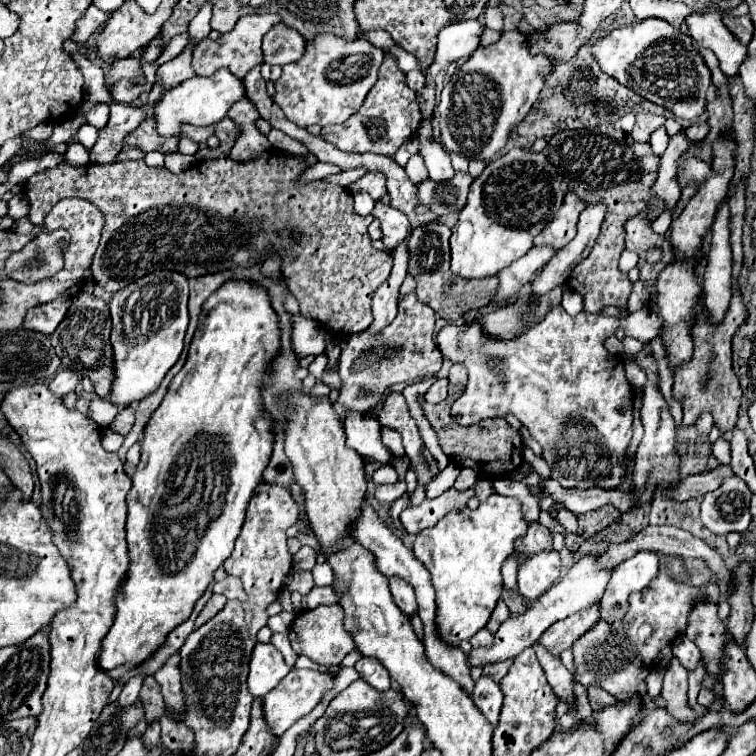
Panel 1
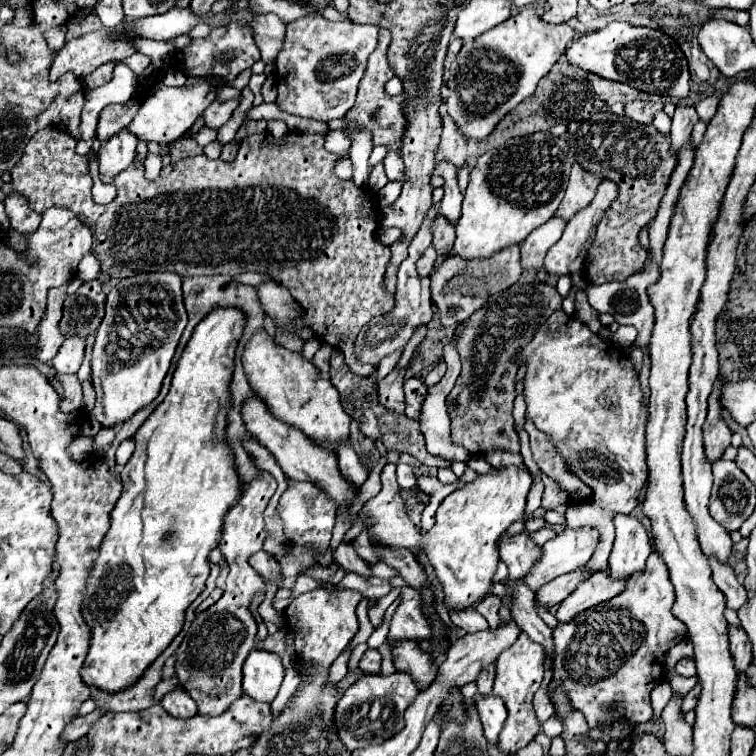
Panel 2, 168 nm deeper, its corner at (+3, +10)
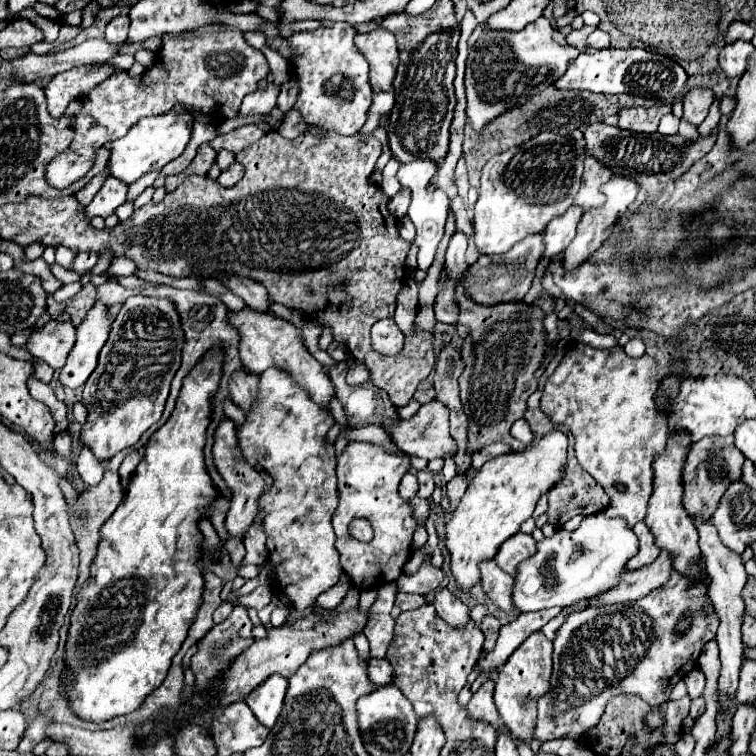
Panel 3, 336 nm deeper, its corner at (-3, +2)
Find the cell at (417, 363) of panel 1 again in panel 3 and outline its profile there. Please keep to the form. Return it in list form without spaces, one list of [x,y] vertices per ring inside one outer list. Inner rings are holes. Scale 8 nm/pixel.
[[[379,320],[371,328],[371,344],[373,350],[383,356],[395,356],[403,350],[405,336],[393,320]]]

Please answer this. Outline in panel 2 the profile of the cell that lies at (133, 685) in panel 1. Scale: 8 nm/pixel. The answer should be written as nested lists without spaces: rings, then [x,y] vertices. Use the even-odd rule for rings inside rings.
[[[95,710],[95,712],[91,712],[91,714],[87,714],[87,716],[75,718],[75,720],[73,720],[71,724],[67,724],[67,728],[63,730],[63,742],[69,744],[69,742],[75,742],[75,740],[83,738],[83,736],[87,734],[87,730],[91,728],[91,724],[93,724],[99,716],[103,716],[101,710]]]

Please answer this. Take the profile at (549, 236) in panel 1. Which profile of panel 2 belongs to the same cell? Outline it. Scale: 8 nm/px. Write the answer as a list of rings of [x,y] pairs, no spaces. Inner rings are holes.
[[[575,164],[571,170],[565,198],[559,206],[559,210],[555,212],[555,216],[563,218],[563,220],[571,220],[579,210],[583,210],[587,204],[591,204],[599,184],[601,184],[601,176],[593,176],[591,172],[583,170],[579,164]]]

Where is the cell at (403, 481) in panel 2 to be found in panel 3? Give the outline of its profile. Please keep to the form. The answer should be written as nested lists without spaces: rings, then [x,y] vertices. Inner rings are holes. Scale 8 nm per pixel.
[[[421,470],[417,474],[419,478],[419,490],[417,490],[417,496],[419,498],[431,498],[433,494],[433,488],[435,488],[435,482],[433,482],[433,474],[429,470]]]

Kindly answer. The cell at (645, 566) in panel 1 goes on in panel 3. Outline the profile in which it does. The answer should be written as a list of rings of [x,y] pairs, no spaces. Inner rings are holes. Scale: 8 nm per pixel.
[[[643,522],[635,524],[635,526],[633,526],[633,532],[635,532],[635,536],[639,538],[639,552],[627,562],[627,570],[637,570],[637,568],[641,568],[641,566],[645,566],[645,564],[651,564],[651,562],[659,556],[659,552],[661,552],[661,550],[655,546],[655,542],[653,542],[651,530],[649,530]]]

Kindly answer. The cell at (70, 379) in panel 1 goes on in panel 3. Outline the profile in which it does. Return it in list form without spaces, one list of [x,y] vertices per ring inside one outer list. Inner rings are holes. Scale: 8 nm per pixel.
[[[97,302],[83,324],[77,328],[75,346],[71,348],[59,376],[63,386],[75,390],[85,384],[97,366],[97,356],[109,336],[109,326],[111,318],[107,318],[107,306],[103,302]]]

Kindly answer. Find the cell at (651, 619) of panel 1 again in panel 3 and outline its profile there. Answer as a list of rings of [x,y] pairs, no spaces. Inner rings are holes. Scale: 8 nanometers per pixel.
[[[673,570],[667,584],[653,590],[641,600],[613,604],[605,608],[589,606],[583,612],[567,616],[557,632],[557,640],[553,640],[555,652],[553,652],[551,690],[545,696],[541,696],[541,702],[537,702],[539,714],[537,714],[535,738],[539,738],[541,742],[553,738],[581,740],[589,730],[593,730],[599,724],[607,702],[619,694],[637,694],[639,698],[643,698],[653,708],[653,712],[649,712],[647,716],[647,724],[651,728],[661,726],[661,714],[657,712],[657,708],[669,700],[673,686],[681,678],[685,678],[693,668],[699,668],[697,658],[701,654],[701,648],[715,638],[719,620],[713,608],[709,608],[705,614],[699,612],[707,602],[709,602],[707,588],[703,588],[703,584],[691,586],[687,578],[681,578]],[[681,618],[691,618],[691,626],[685,634],[677,632],[677,624]]]

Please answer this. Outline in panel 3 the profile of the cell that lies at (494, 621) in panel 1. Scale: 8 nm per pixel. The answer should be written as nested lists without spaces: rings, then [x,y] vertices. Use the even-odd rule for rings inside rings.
[[[485,616],[483,618],[483,622],[481,622],[481,630],[483,630],[483,634],[485,634],[485,650],[489,650],[489,648],[493,648],[495,646],[495,642],[497,642],[497,636],[499,636],[499,628],[501,628],[501,622],[495,618],[495,616]]]

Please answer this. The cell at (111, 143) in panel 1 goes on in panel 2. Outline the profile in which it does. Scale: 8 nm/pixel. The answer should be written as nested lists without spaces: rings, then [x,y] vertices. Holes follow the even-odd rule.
[[[121,130],[117,136],[101,144],[99,150],[99,178],[103,184],[111,184],[113,178],[131,166],[135,158],[137,138]]]

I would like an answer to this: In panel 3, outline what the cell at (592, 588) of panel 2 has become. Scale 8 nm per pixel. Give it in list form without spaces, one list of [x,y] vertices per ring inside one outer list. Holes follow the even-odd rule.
[[[661,552],[655,562],[633,570],[633,572],[621,572],[617,588],[609,588],[605,592],[599,592],[589,600],[589,606],[601,608],[607,604],[619,604],[619,602],[629,602],[629,600],[639,600],[647,596],[651,590],[663,586],[669,580],[671,572],[671,558],[667,552]]]

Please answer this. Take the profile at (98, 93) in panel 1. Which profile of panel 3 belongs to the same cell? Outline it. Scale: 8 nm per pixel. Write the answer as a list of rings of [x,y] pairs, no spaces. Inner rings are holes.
[[[109,164],[105,166],[104,173],[95,176],[85,187],[76,193],[77,200],[87,206],[95,197],[97,192],[101,189],[106,176],[109,174]]]

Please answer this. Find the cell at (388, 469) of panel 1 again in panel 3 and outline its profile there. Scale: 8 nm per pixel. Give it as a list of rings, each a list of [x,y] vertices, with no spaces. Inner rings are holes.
[[[555,430],[521,452],[491,458],[469,482],[465,496],[445,524],[445,544],[451,554],[451,576],[461,592],[469,592],[477,582],[481,582],[479,564],[495,558],[499,546],[517,534],[521,524],[533,514],[539,496],[549,492],[549,488],[561,480],[565,456],[567,436],[561,430]]]

